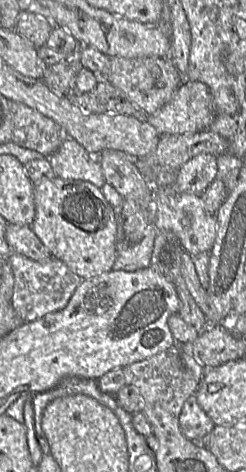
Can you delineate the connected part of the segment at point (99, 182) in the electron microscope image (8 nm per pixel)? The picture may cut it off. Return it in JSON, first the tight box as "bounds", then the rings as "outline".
{"bounds":[47,138,106,188],"outline":[[[68,138],[47,158],[57,177],[82,180],[101,188],[106,182],[100,161],[95,156]]]}

